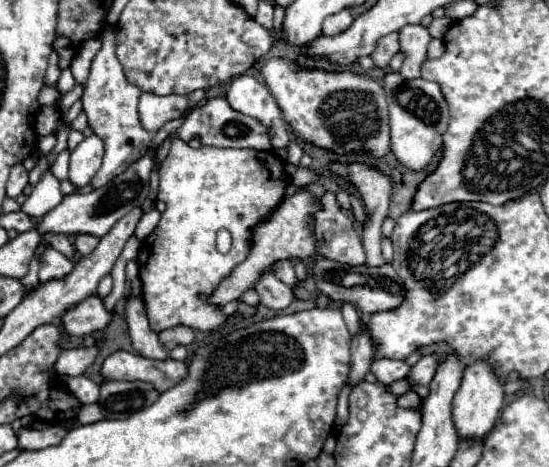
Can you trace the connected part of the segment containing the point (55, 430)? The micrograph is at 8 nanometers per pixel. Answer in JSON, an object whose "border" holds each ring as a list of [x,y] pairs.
{"border":[[[52,425],[48,429],[30,429],[30,427],[22,427],[18,431],[18,449],[20,451],[38,451],[50,445],[58,445],[60,439],[66,435],[66,429]]]}

